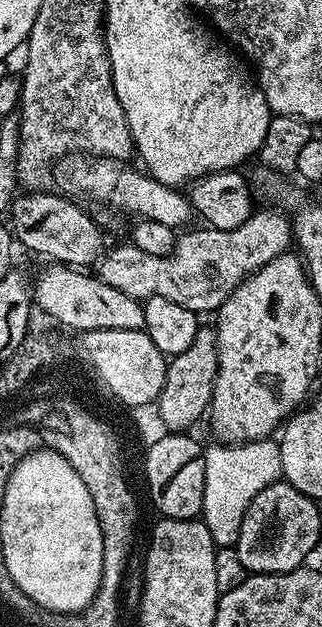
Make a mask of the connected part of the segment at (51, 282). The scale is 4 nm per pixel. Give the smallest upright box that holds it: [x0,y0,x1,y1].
[32,262,144,333]

